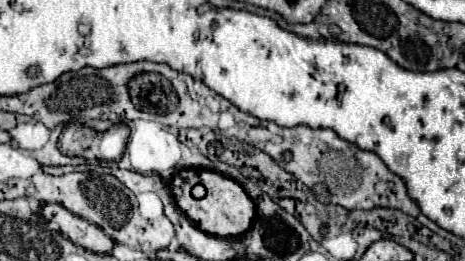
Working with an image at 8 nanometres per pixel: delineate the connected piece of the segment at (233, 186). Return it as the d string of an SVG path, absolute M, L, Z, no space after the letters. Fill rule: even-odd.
M183 170L179 172L173 180L171 180L171 192L179 204L179 208L203 230L209 232L213 236L221 236L221 238L229 238L229 236L239 236L245 230L249 230L251 220L255 216L255 204L251 202L251 198L247 196L247 192L241 188L241 184L237 184L235 180L217 174L213 170ZM195 184L203 184L207 188L205 198L197 200L191 196L191 188Z

